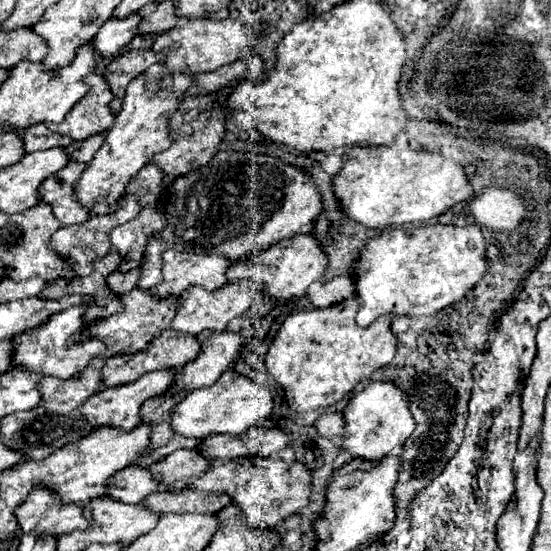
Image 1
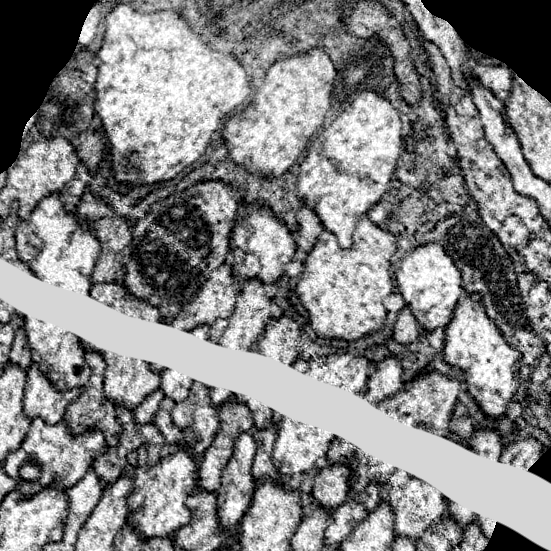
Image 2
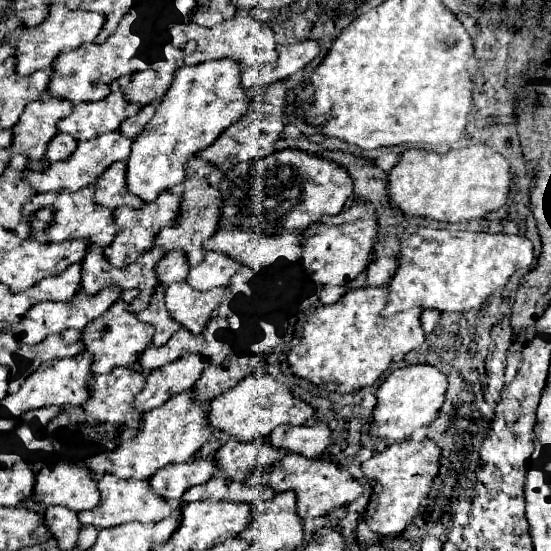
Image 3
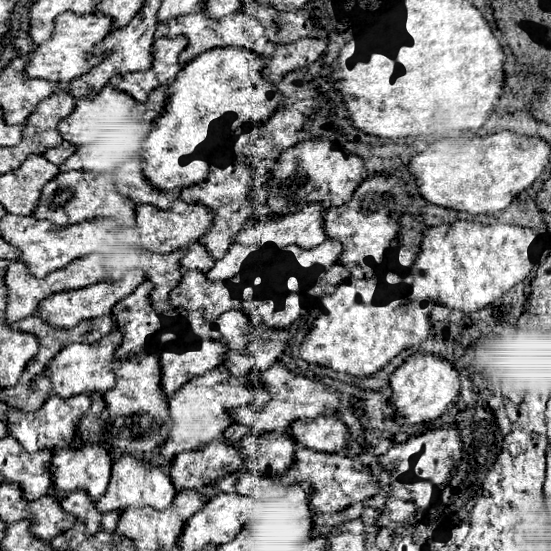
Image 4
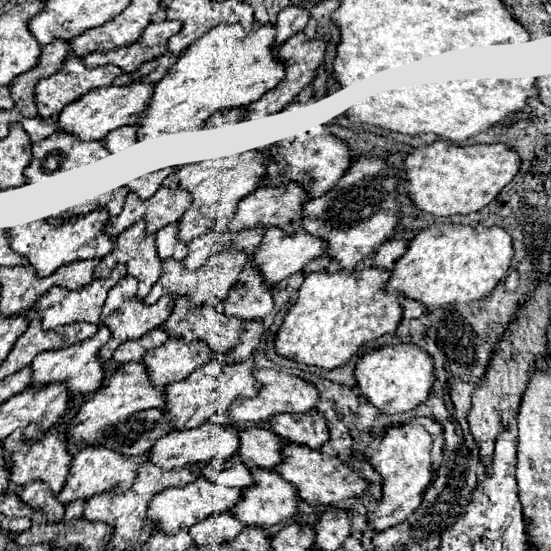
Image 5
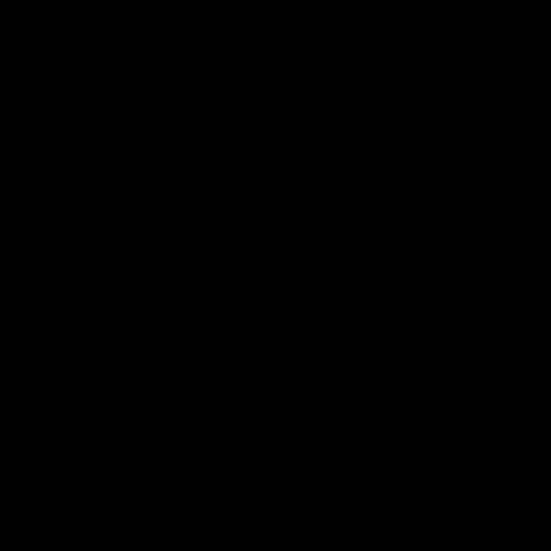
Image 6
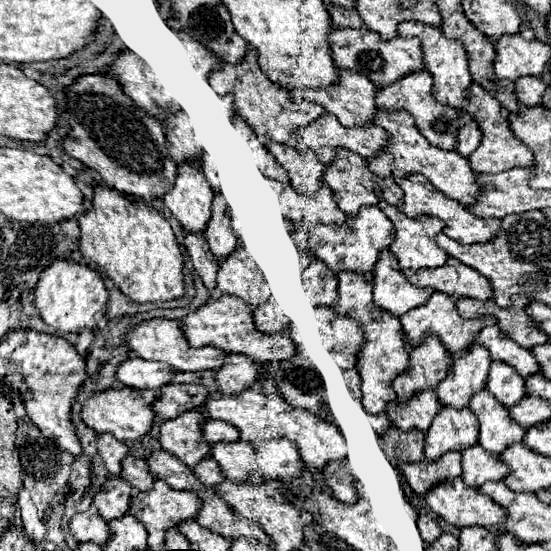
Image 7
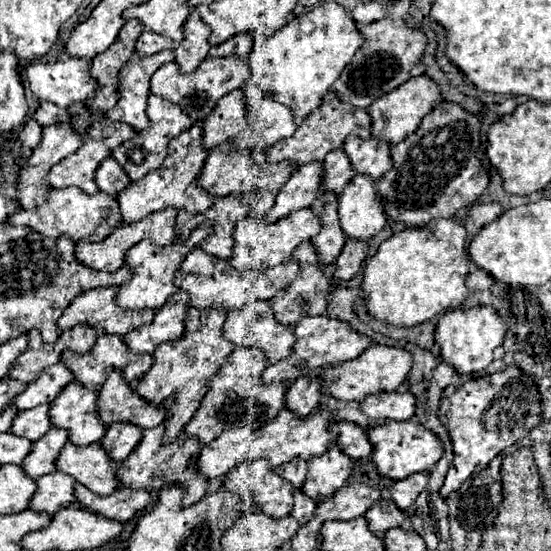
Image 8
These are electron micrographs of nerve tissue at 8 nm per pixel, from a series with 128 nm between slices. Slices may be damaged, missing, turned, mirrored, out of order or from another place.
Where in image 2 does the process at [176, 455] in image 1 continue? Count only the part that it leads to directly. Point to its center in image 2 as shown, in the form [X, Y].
[332, 488]

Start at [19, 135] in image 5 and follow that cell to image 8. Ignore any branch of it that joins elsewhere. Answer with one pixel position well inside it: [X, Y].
[101, 139]

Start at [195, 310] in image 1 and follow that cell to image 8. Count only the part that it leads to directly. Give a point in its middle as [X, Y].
[362, 216]

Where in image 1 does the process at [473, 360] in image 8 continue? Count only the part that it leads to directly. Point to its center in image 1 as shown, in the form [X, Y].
[379, 418]

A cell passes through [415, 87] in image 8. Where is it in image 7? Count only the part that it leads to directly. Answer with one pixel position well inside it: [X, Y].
[153, 84]

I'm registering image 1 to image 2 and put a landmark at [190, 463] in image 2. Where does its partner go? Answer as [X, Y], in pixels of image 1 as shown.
[133, 338]

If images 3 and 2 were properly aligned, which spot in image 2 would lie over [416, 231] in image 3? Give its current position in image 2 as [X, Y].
[303, 150]

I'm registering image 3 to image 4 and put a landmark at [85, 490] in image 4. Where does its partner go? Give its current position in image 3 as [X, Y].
[77, 491]

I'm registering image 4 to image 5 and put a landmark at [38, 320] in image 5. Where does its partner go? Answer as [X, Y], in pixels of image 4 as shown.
[67, 311]

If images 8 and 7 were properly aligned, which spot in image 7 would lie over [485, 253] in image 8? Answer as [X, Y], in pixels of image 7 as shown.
[57, 190]

